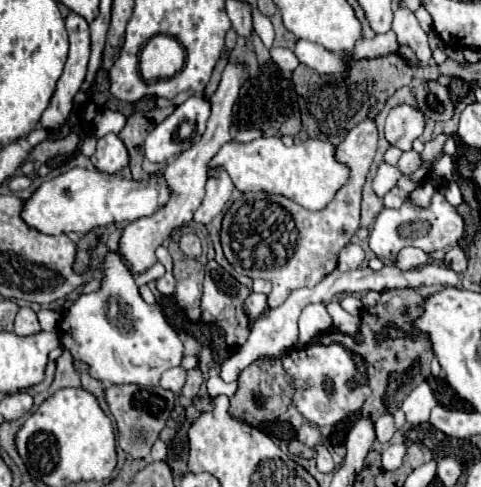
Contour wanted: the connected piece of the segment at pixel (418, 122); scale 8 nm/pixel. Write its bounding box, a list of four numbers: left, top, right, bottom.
[385,105,425,151]

